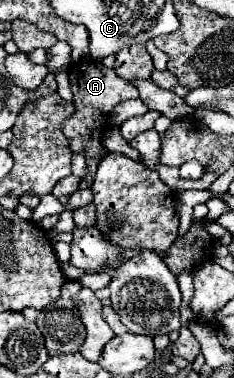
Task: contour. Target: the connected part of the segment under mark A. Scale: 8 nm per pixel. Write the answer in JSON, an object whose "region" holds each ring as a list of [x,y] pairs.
{"region":[[[87,60],[87,62],[77,62],[69,68],[69,82],[71,90],[75,94],[75,114],[69,118],[69,122],[63,128],[63,134],[67,136],[71,150],[83,150],[87,158],[91,156],[103,156],[107,150],[101,144],[103,130],[105,130],[105,118],[113,112],[113,108],[131,98],[139,98],[139,92],[135,84],[119,78],[113,68],[103,66],[99,60]]]}

